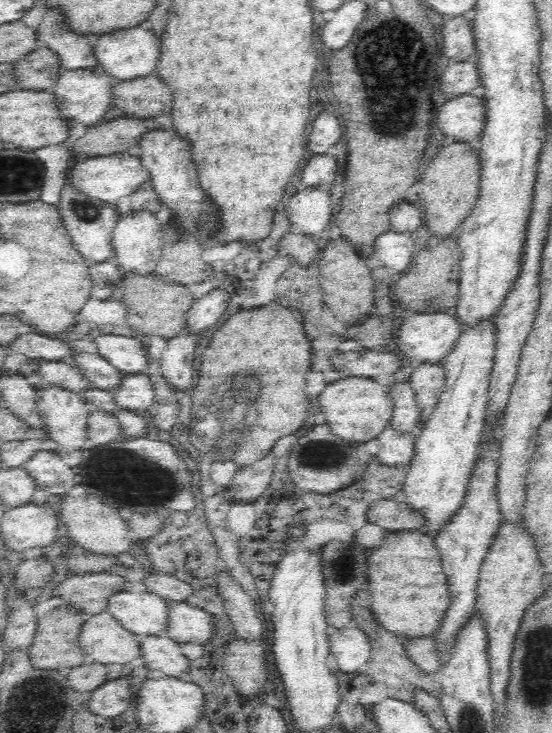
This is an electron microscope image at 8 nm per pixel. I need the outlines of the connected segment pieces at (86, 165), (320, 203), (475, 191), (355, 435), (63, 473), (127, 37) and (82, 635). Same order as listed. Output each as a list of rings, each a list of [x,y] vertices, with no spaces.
[[[110,154],[108,156],[89,157],[83,162],[78,162],[70,174],[70,181],[80,191],[107,203],[116,203],[124,196],[136,192],[144,182],[149,180],[149,174],[142,166],[139,156],[130,154]]]
[[[303,188],[285,201],[285,215],[295,232],[317,238],[331,222],[332,209],[326,188]]]
[[[454,142],[436,150],[436,154],[424,166],[417,205],[422,209],[423,226],[436,240],[446,240],[456,235],[462,222],[468,218],[479,197],[480,165],[475,144]]]
[[[348,377],[328,384],[318,402],[326,414],[330,432],[340,440],[353,445],[377,438],[382,429],[388,425],[391,415],[391,404],[388,399],[388,388],[385,380],[370,380],[362,377]]]
[[[54,451],[36,452],[21,468],[34,479],[36,486],[44,488],[50,494],[61,496],[68,491],[78,490],[73,481],[74,468]]]
[[[136,26],[128,30],[116,30],[112,34],[96,38],[92,46],[99,71],[103,71],[114,80],[136,80],[136,78],[146,78],[157,72],[161,42],[153,35],[151,29],[146,31]]]
[[[106,610],[86,617],[77,636],[77,645],[87,662],[96,664],[126,664],[140,657],[139,638],[120,626],[117,620]]]

